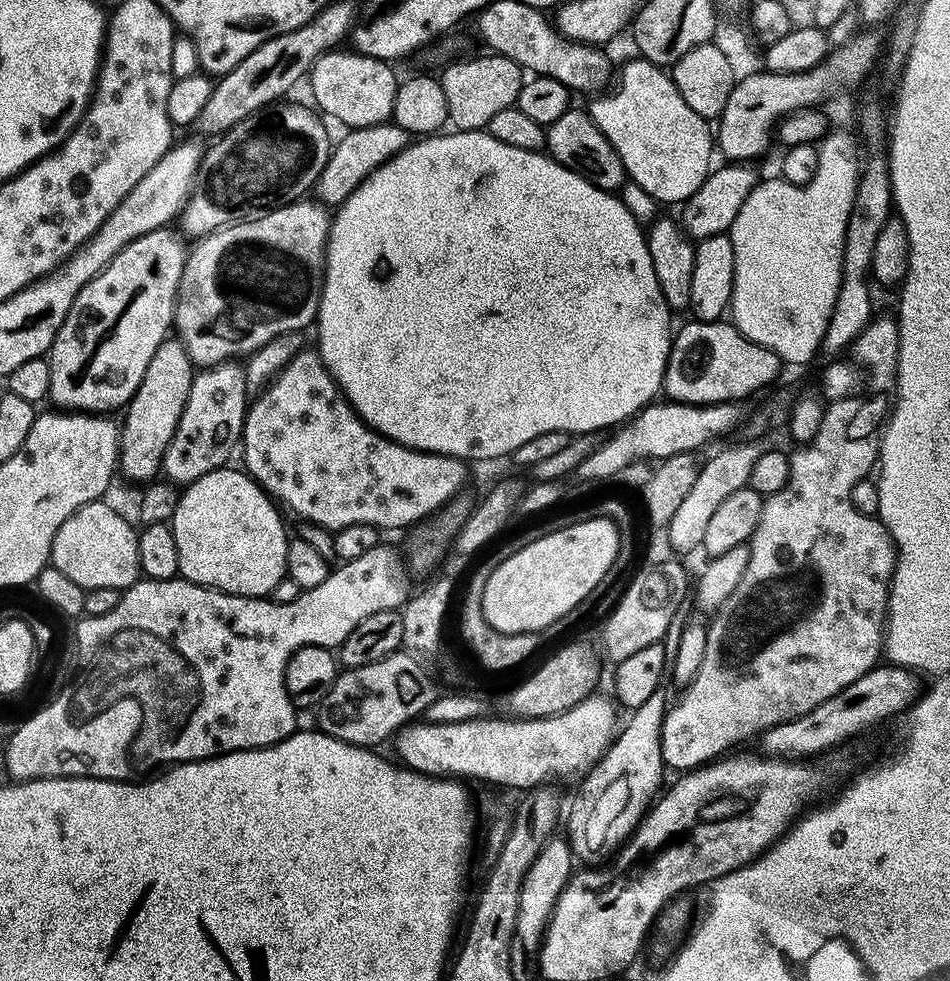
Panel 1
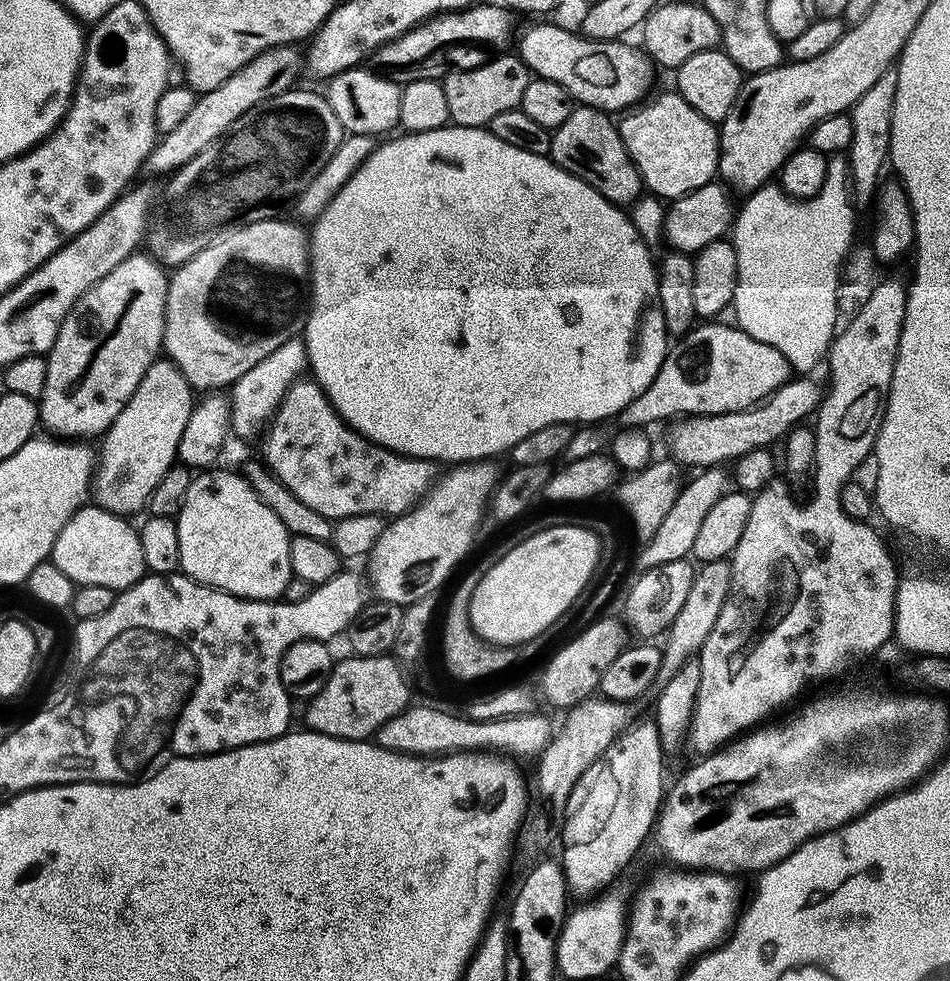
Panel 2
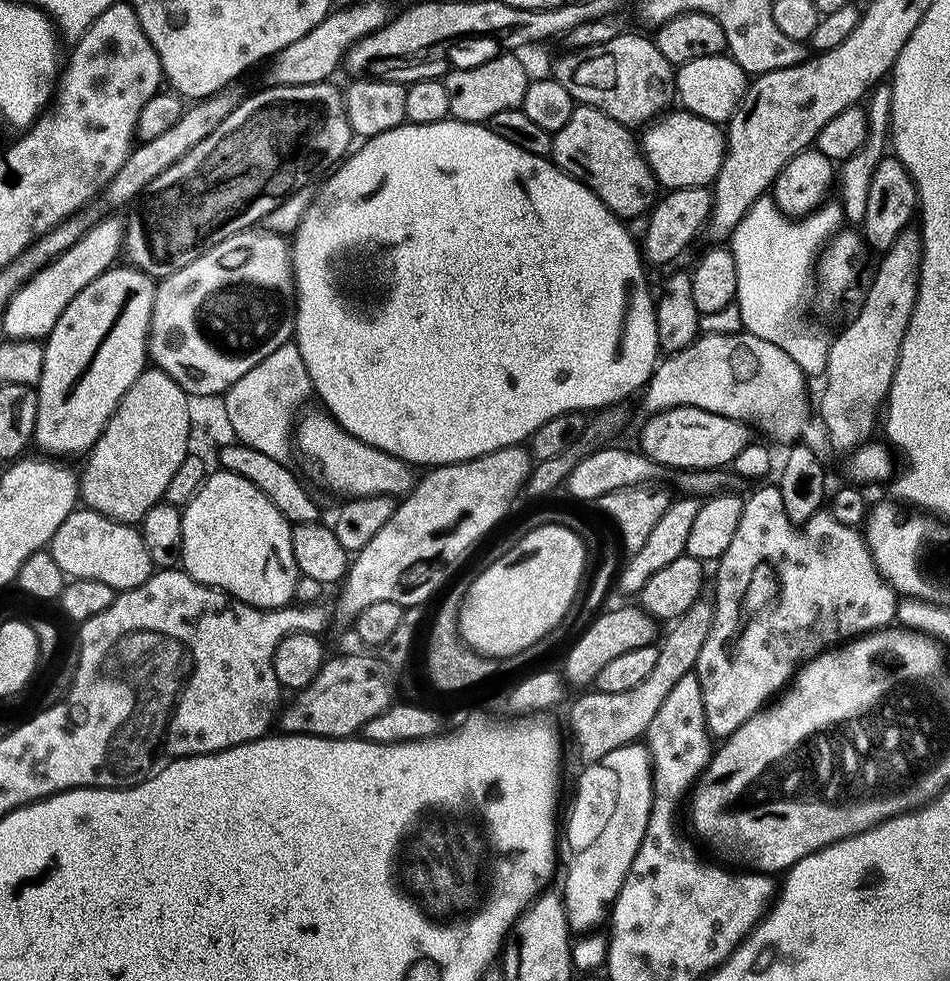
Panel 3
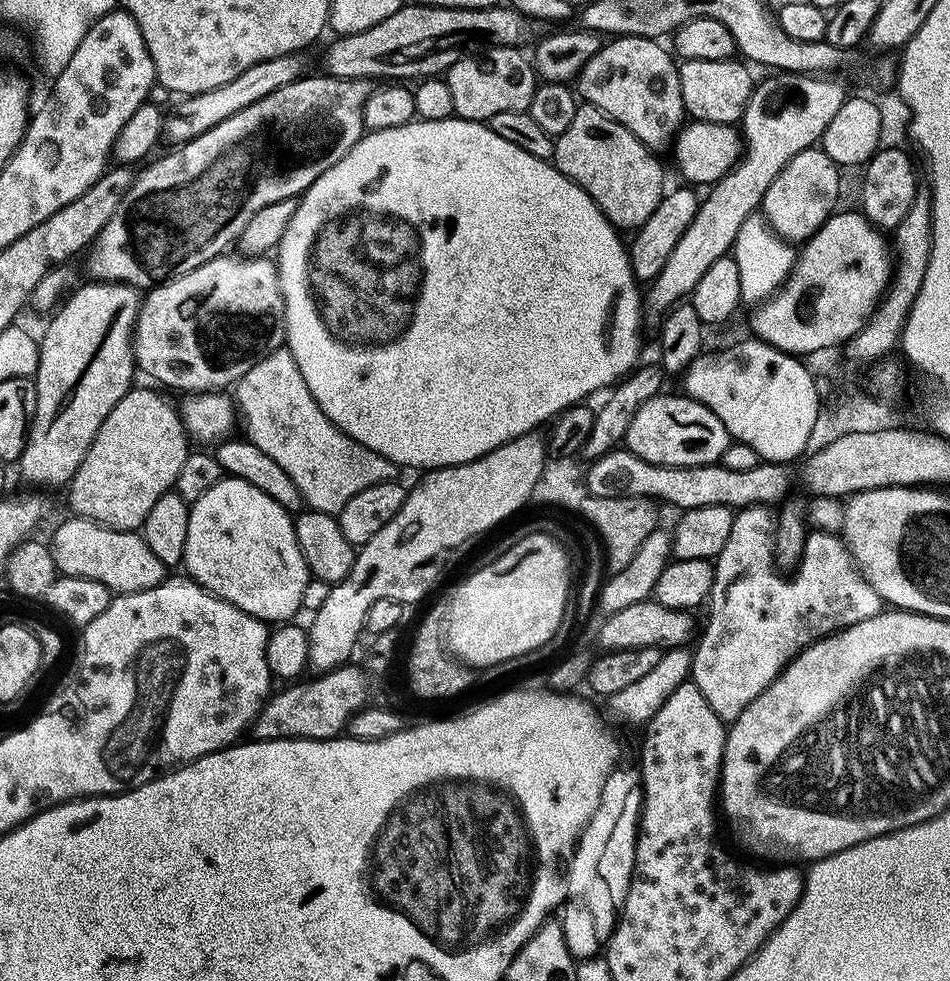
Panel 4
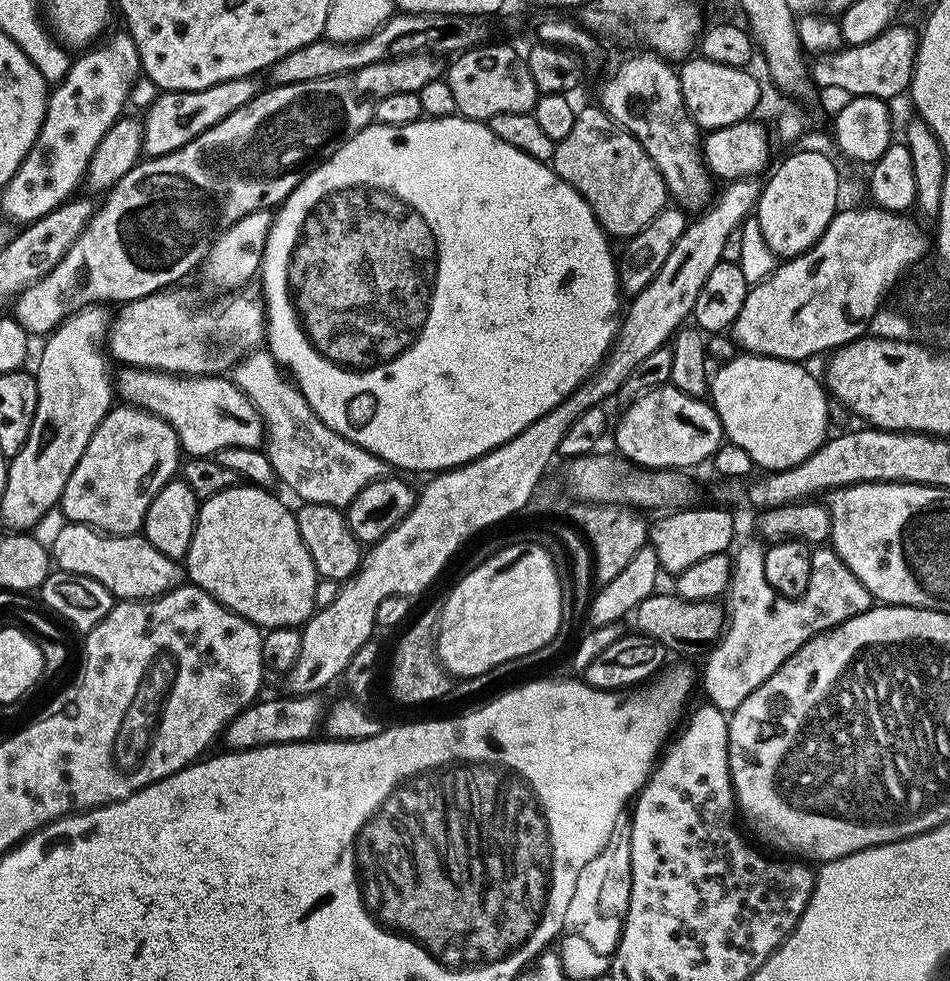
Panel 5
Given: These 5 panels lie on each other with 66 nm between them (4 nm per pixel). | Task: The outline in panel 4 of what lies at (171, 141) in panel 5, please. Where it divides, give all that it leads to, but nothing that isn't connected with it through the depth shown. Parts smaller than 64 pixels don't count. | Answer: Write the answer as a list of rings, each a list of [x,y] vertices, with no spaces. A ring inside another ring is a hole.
[[[291,52],[278,58],[270,58],[266,62],[258,62],[254,66],[242,70],[242,74],[238,74],[238,78],[234,78],[234,82],[226,82],[226,86],[218,86],[209,92],[199,92],[196,96],[181,99],[179,101],[181,104],[172,113],[169,111],[165,115],[163,135],[167,139],[168,137],[172,139],[173,145],[179,146],[185,140],[193,140],[198,134],[218,126],[218,122],[238,114],[238,110],[246,110],[246,106],[258,102],[258,98],[266,98],[266,94],[299,80],[306,72],[300,58],[297,53]]]

